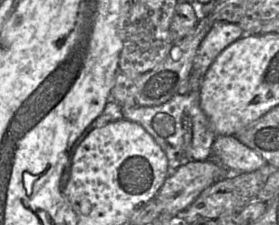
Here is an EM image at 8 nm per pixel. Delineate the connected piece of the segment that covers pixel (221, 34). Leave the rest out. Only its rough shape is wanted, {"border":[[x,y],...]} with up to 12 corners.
{"border":[[216,22],[193,65],[203,79],[218,55],[243,35],[236,23]]}

